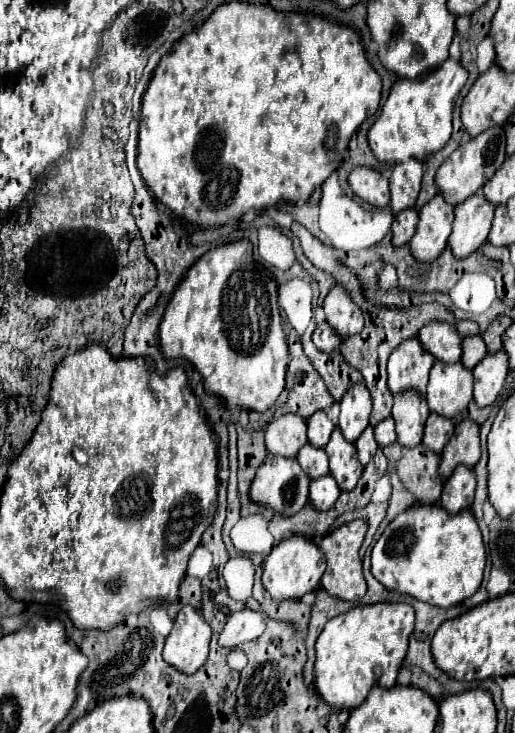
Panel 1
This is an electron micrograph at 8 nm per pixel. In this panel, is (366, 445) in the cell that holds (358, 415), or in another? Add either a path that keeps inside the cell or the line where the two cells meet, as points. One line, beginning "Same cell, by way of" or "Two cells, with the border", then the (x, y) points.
Two cells, with the border (355, 442), (361, 436), (361, 433), (363, 433), (363, 431), (370, 424)

